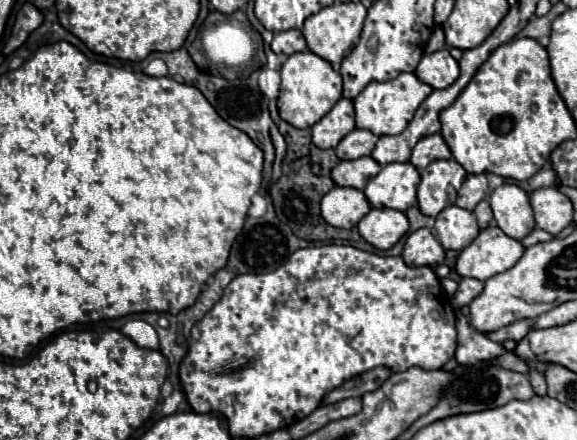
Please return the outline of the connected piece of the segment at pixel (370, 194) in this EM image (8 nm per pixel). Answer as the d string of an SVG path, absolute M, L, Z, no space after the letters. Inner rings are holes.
M405 162L385 164L381 172L369 180L363 194L375 208L393 208L405 212L407 208L417 204L417 186L419 186L419 170Z

